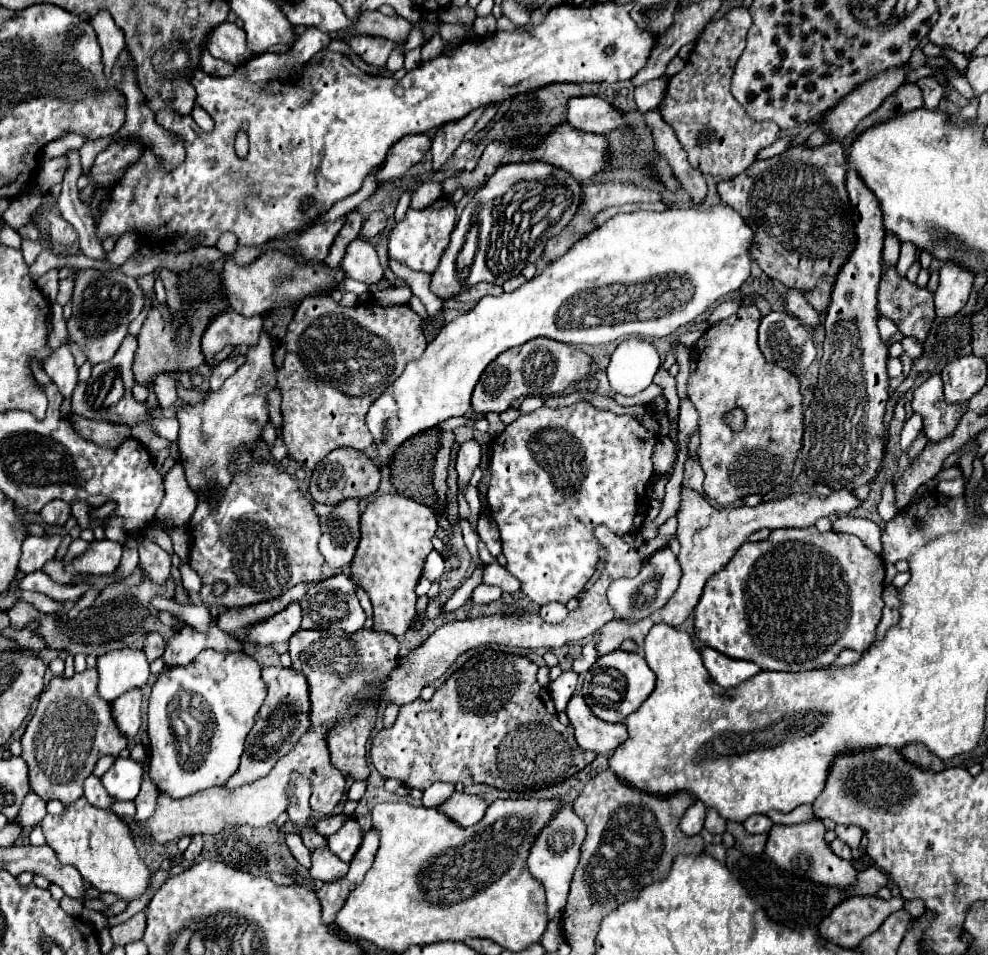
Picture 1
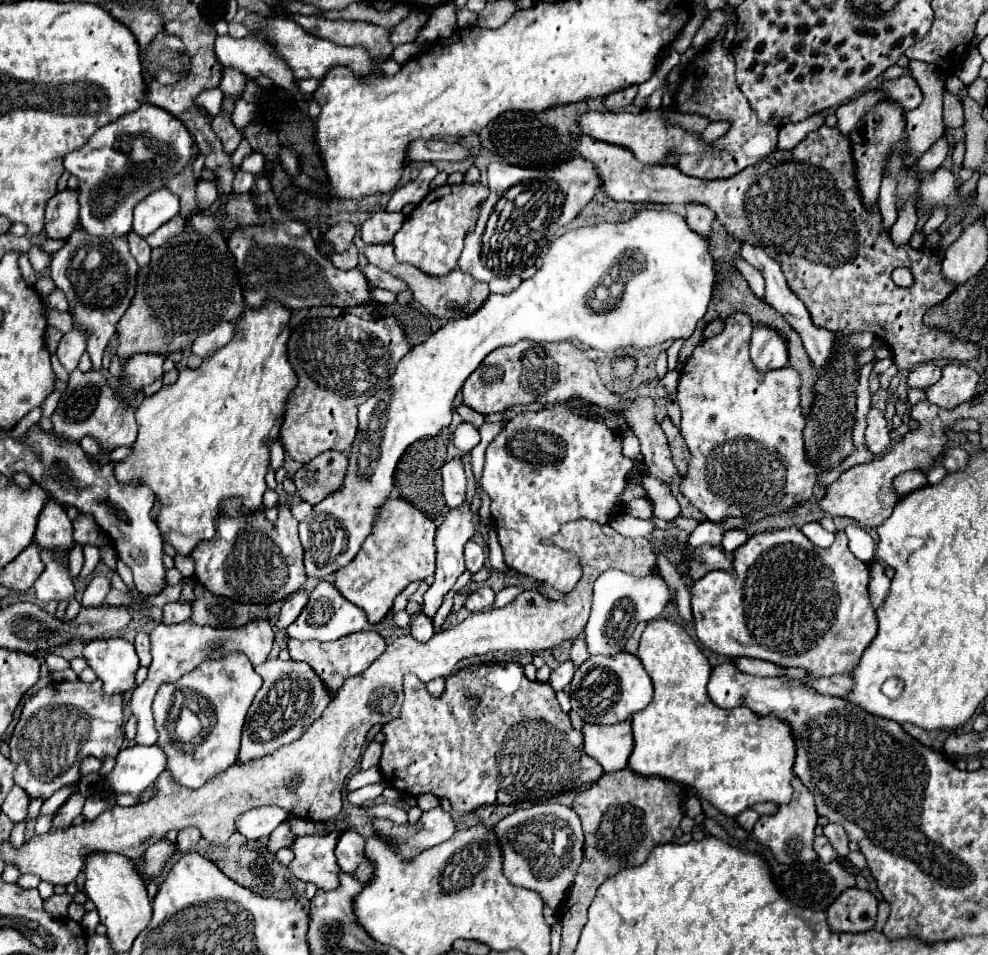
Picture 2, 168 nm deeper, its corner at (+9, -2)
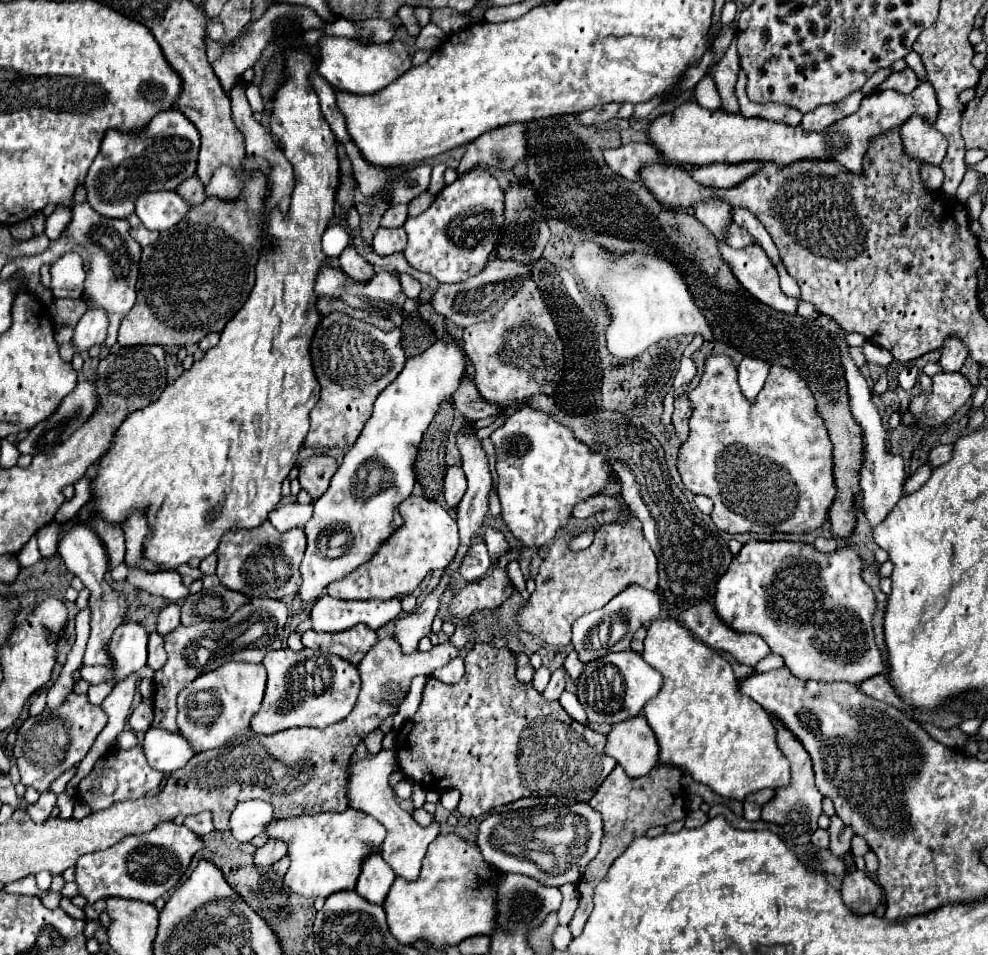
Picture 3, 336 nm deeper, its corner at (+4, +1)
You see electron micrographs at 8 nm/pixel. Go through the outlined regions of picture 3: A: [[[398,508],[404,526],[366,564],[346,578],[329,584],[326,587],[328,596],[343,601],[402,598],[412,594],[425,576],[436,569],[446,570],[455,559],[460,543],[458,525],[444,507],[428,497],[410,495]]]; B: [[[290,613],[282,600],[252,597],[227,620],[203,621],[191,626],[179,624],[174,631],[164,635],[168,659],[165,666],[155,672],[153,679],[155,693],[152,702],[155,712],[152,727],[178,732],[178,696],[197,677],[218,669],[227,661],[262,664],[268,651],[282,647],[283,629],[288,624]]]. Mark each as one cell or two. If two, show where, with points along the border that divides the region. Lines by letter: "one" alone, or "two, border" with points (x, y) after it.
A: one
B: one

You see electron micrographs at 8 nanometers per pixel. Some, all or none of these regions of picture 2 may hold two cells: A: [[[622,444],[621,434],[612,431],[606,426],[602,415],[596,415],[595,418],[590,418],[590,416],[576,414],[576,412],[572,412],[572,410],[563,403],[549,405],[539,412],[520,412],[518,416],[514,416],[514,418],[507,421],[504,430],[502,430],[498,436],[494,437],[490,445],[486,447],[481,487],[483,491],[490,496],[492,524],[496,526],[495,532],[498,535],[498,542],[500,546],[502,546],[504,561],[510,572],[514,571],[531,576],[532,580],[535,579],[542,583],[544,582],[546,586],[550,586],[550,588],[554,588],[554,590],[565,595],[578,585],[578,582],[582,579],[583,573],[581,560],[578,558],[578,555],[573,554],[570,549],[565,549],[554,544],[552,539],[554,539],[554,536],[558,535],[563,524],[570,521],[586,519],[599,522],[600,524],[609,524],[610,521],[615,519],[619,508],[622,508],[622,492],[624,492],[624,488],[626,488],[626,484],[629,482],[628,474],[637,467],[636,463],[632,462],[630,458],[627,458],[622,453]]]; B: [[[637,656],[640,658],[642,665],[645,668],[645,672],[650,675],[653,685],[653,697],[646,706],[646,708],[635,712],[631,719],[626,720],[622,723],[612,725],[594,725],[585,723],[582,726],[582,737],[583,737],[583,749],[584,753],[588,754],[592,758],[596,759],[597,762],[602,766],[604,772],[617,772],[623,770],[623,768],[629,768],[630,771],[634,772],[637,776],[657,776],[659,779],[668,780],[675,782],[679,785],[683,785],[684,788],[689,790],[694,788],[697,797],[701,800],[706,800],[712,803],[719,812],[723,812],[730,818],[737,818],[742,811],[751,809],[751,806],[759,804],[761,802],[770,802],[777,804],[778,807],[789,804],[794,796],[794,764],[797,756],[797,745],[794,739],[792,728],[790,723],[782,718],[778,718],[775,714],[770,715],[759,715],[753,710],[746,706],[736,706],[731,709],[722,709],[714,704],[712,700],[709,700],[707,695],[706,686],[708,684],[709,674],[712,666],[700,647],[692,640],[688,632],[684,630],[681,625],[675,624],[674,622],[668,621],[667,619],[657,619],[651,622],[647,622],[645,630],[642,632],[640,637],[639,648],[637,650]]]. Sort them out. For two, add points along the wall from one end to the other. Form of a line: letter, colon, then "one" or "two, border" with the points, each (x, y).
A: one
B: two, border (631, 719), (630, 727), (633, 743), (632, 750), (626, 760), (627, 766)

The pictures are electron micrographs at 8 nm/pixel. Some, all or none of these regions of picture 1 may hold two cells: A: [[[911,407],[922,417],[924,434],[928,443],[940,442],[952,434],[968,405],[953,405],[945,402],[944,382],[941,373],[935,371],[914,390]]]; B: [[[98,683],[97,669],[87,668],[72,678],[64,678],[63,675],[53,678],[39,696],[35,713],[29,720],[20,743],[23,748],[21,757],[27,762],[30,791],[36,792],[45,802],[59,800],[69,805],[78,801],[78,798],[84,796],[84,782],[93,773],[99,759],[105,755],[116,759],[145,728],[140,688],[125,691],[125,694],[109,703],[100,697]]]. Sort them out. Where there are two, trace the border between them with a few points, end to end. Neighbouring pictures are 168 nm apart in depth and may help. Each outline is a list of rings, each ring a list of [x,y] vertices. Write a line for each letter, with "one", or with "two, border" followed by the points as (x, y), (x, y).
A: one
B: two, border (112, 703), (112, 718), (118, 729), (130, 740)

